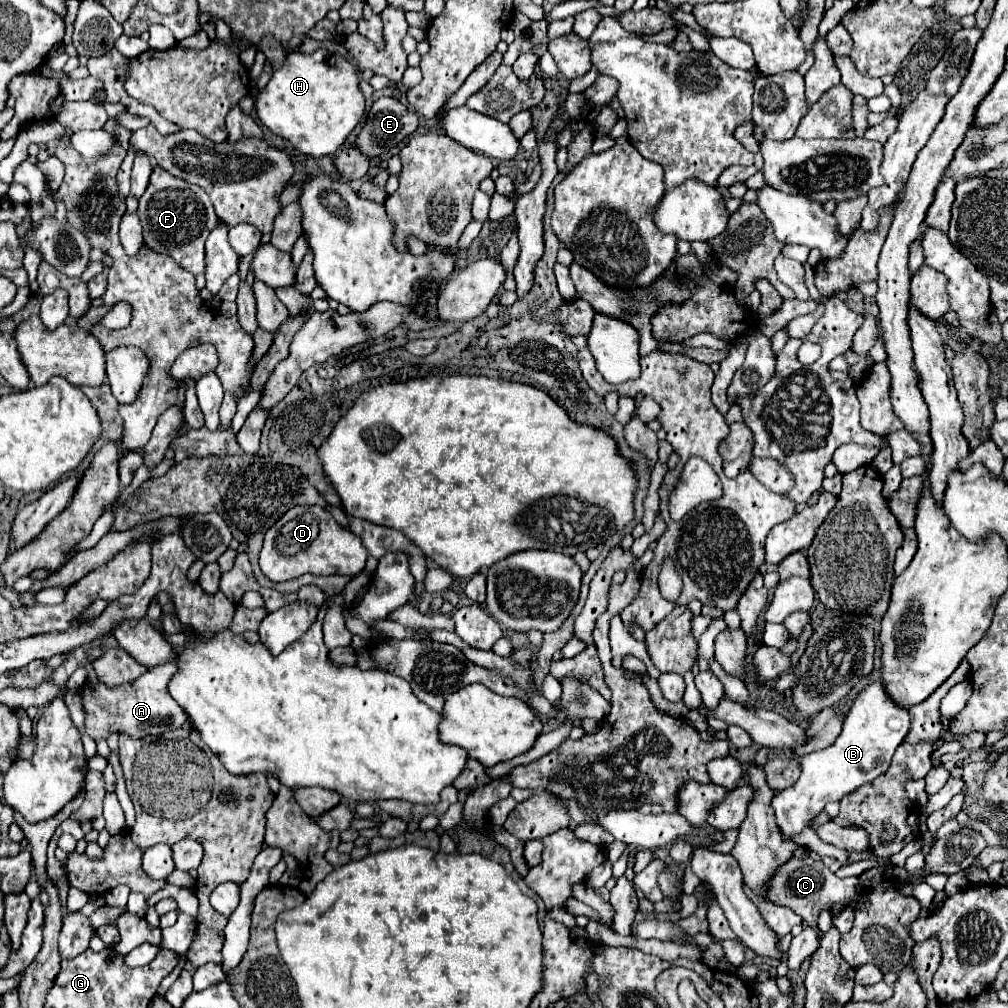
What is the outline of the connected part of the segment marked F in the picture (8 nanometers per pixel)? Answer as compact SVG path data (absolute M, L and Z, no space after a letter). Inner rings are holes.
M156 166L150 176L150 184L140 198L138 216L144 228L146 246L162 254L170 254L184 270L192 274L204 272L204 242L210 230L218 224L218 216L214 214L212 202L202 188L188 184L186 180L174 178L170 172Z

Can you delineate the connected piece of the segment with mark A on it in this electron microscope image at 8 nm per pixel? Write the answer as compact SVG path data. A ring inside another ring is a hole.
M172 662L158 664L150 668L146 674L142 674L142 678L136 678L136 682L132 684L126 682L116 688L108 688L100 680L92 682L90 678L86 678L80 692L84 714L86 714L86 720L84 720L86 734L94 742L98 742L98 740L106 740L110 734L126 734L130 738L144 738L144 736L156 736L156 734L164 734L168 730L180 728L188 718L184 710L174 702L174 698L166 694L166 686L174 672L176 672L176 666Z

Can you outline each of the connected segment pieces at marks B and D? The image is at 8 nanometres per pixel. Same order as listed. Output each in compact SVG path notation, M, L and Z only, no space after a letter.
M870 682L854 698L838 740L824 750L804 754L802 774L798 782L774 794L772 808L776 812L776 820L782 834L788 836L790 832L804 830L808 826L808 820L818 816L818 812L828 802L842 800L858 786L872 782L874 778L884 774L890 766L894 750L904 742L908 730L910 730L910 712L892 702L882 682Z
M294 506L266 532L260 552L260 568L272 582L284 582L302 574L330 576L330 574L358 574L366 566L368 552L360 538L350 530L338 526L328 510L320 506Z

